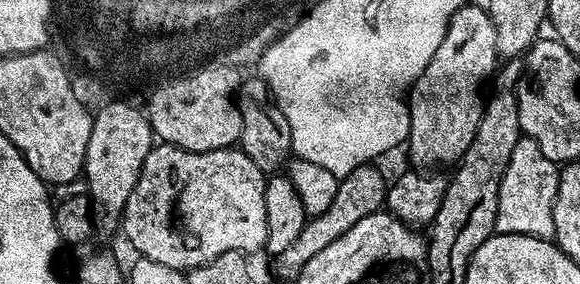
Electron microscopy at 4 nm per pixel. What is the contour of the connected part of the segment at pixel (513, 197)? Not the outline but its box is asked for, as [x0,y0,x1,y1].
[497,137,560,240]

